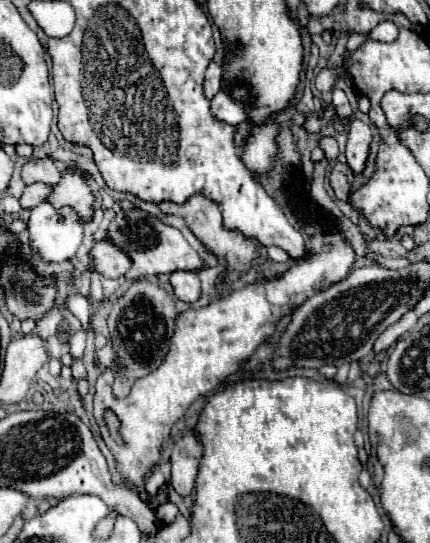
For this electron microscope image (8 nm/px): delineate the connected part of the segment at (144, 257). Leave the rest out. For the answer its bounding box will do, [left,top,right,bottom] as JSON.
[106,208,204,280]

